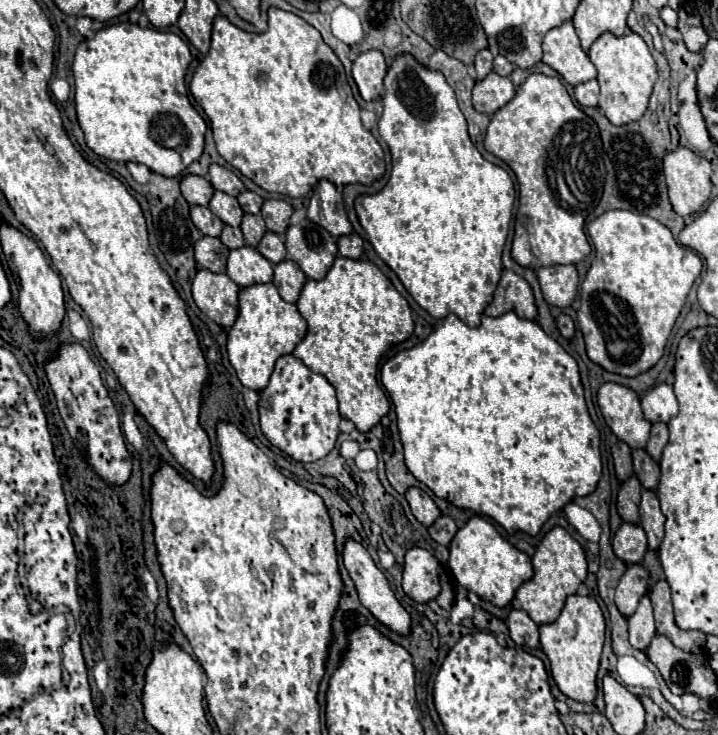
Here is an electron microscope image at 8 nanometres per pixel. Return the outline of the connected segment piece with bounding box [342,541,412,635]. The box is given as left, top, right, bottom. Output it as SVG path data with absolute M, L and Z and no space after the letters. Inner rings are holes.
M346 541L342 559L344 559L344 567L348 569L352 581L354 581L354 585L356 585L356 589L358 589L358 597L360 597L362 605L364 605L382 625L386 625L390 631L400 633L400 635L410 635L410 631L412 631L410 615L408 615L406 609L398 603L396 595L394 595L392 589L390 589L388 579L386 579L384 573L374 565L374 561L372 561L372 557L368 555L368 551L366 551L360 543L356 543L356 541Z

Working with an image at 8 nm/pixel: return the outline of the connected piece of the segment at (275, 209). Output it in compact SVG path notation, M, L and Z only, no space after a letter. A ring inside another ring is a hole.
M268 199L262 205L262 217L266 221L268 231L278 233L278 235L286 233L288 225L290 225L292 213L294 213L292 205L286 203L286 201L282 201L282 199Z

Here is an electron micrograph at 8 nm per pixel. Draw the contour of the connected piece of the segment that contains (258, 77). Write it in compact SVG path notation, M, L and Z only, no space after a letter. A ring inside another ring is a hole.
M270 7L268 13L268 29L264 33L246 33L238 27L234 27L226 17L218 15L214 19L214 29L212 29L212 45L208 55L204 57L204 61L198 65L198 69L194 71L194 77L190 81L190 91L194 95L194 99L200 103L200 107L204 109L204 113L210 119L210 127L214 133L214 141L216 141L216 149L218 153L234 167L238 169L244 177L252 179L258 187L262 187L268 193L280 193L286 197L308 197L312 193L312 187L320 181L320 179L328 179L336 186L352 185L352 183L362 183L362 185L372 185L374 181L384 177L386 171L386 163L384 163L384 151L382 147L376 143L374 135L364 129L362 121L360 121L360 107L354 99L354 93L348 85L348 77L344 71L344 65L340 63L340 59L334 55L334 51L322 41L320 33L308 25L304 19L300 19L294 13Z

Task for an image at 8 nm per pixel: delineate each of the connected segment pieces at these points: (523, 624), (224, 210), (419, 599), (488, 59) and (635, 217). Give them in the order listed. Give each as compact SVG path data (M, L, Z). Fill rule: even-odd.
M512 609L508 615L508 629L510 629L510 637L516 645L522 645L528 649L536 649L540 645L538 625L528 617L526 611Z
M216 191L208 207L210 207L210 211L212 211L216 217L220 217L226 225L230 225L230 227L240 227L244 213L242 213L242 209L240 209L240 205L238 205L238 201L236 201L234 197L230 197L230 195L222 193L222 191Z
M412 547L406 553L402 589L416 603L428 603L438 597L438 593L440 593L440 563L436 561L436 557L430 551Z
M482 49L476 53L476 59L474 59L474 67L476 67L476 73L478 73L478 79L484 79L490 71L492 71L492 53L490 49Z
M606 211L588 223L596 257L582 281L578 325L588 357L606 371L636 377L656 365L692 283L702 271L694 251L680 247L660 221L632 211Z

